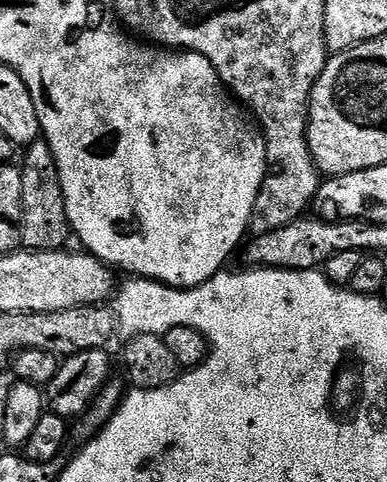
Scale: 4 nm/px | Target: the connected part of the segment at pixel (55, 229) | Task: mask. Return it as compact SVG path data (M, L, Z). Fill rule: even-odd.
M41 139L23 150L22 175L22 223L20 239L28 251L60 251L70 241L70 226L66 215L66 203L62 195L62 183L58 167L47 141Z

